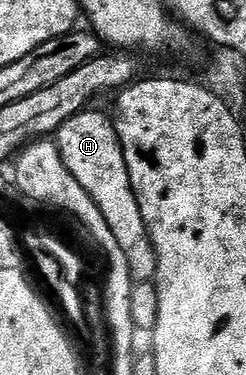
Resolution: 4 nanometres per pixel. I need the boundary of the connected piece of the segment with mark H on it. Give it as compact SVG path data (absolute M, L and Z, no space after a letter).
M85 110L70 118L55 133L54 139L70 174L82 182L86 194L98 202L98 210L110 225L114 238L122 245L126 254L126 262L130 262L133 281L156 279L156 251L148 236L148 227L142 218L142 210L138 210L138 198L134 198L134 190L130 186L130 174L126 170L126 158L116 133L116 125L100 112Z

